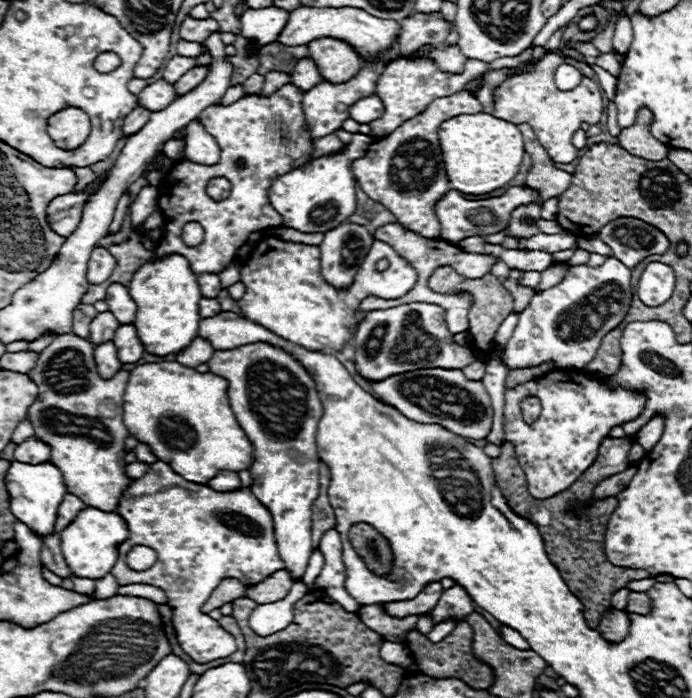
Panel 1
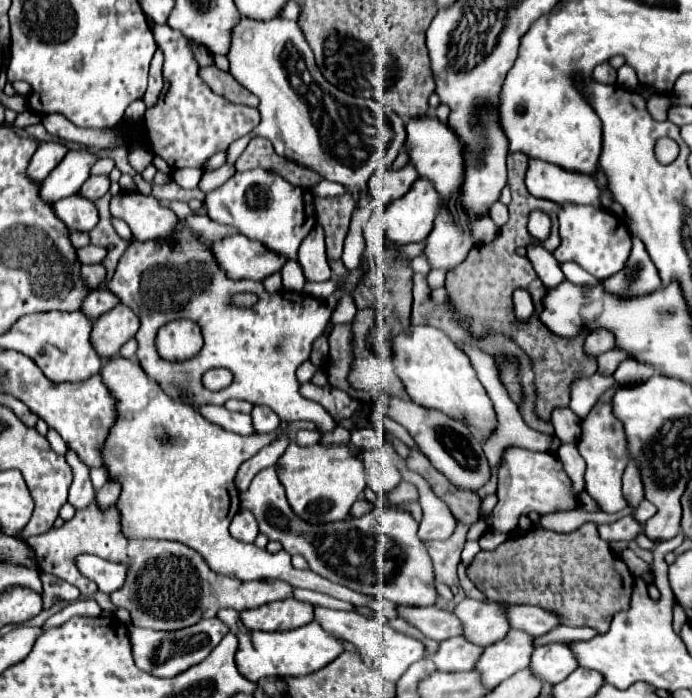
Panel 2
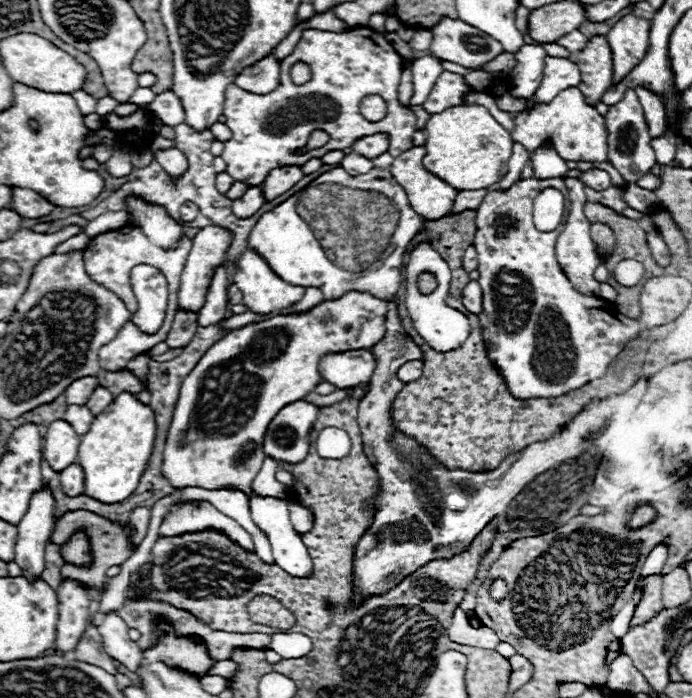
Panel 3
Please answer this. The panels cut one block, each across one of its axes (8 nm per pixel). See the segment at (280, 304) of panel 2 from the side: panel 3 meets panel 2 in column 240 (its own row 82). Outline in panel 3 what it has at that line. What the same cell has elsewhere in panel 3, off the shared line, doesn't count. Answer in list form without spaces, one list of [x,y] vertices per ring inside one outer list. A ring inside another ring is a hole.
[[[352,28],[348,32],[326,32],[326,30],[306,30],[296,46],[296,50],[282,62],[282,84],[264,96],[244,92],[236,84],[226,88],[224,118],[232,130],[232,138],[224,142],[222,158],[226,162],[226,172],[234,180],[244,180],[248,186],[260,186],[272,168],[284,164],[298,164],[312,158],[322,158],[330,150],[350,148],[358,138],[372,136],[378,132],[390,134],[390,154],[396,158],[412,148],[412,134],[416,132],[416,116],[408,106],[398,102],[398,84],[402,76],[404,60],[392,48],[392,44],[380,32],[362,32],[372,28]],[[296,62],[310,66],[312,80],[296,86],[290,80],[290,68]],[[378,94],[388,104],[388,114],[384,120],[372,124],[360,114],[360,102],[364,96]],[[314,128],[326,130],[330,140],[326,146],[316,148],[308,154],[294,156],[292,150],[304,148],[308,136]]]

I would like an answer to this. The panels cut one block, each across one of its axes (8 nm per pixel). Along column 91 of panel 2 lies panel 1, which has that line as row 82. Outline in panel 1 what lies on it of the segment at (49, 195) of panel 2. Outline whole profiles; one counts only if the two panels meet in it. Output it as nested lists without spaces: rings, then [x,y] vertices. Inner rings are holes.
[[[156,80],[154,84],[146,86],[140,94],[138,94],[138,104],[142,104],[144,108],[156,112],[166,108],[168,104],[172,104],[176,100],[176,86],[168,84],[166,80]]]

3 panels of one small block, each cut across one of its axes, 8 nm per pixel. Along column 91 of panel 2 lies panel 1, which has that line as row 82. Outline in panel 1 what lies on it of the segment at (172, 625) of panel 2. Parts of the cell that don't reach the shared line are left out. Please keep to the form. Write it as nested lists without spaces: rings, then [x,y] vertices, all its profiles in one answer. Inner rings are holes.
[[[546,54],[534,72],[508,78],[494,92],[494,116],[502,120],[512,120],[512,124],[530,124],[538,142],[548,152],[554,162],[568,164],[578,156],[578,148],[572,144],[572,134],[580,128],[582,122],[596,124],[604,110],[602,92],[598,82],[588,76],[582,76],[582,82],[574,90],[561,91],[554,84],[556,66],[562,64],[562,58],[556,54]]]

